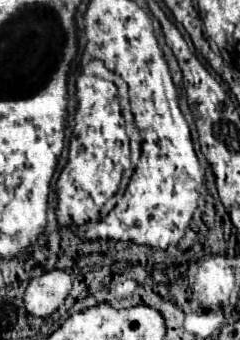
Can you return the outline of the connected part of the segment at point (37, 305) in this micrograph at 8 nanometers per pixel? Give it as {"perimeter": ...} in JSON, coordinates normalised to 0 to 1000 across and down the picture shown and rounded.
{"perimeter":[[[246,791],[146,815],[96,868],[113,921],[146,932],[204,932],[263,897],[279,862],[296,856],[296,832],[304,815]]]}

